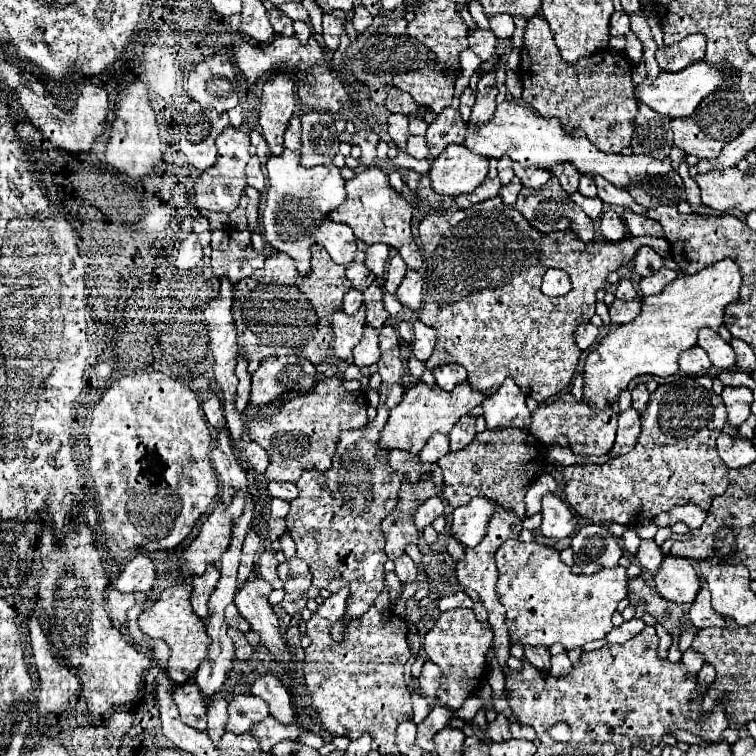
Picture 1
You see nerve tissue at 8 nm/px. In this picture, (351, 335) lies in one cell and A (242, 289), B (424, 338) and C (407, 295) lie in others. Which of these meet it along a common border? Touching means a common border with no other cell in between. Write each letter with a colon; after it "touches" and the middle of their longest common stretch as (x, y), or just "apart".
A: touches (331, 324)
B: apart
C: apart

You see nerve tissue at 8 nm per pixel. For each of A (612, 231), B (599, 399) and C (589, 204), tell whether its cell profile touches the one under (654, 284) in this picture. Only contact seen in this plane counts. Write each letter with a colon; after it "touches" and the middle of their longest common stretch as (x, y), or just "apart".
A: apart
B: touches (664, 288)
C: apart

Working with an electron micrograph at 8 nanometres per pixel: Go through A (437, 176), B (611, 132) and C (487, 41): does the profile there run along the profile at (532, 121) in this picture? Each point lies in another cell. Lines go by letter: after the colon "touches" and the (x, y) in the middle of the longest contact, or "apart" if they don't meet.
A: touches (475, 152)
B: touches (568, 129)
C: apart

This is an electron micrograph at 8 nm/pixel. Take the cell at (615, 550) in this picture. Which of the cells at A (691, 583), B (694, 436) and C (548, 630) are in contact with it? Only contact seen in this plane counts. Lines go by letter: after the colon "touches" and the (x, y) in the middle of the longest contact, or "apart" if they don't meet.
A: apart
B: touches (597, 523)
C: touches (599, 570)

